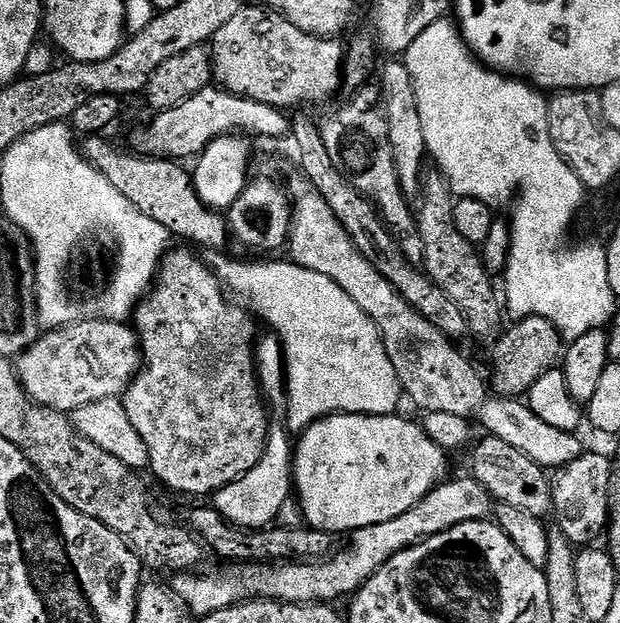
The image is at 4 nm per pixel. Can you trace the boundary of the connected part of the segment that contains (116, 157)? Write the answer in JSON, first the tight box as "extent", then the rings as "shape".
{"extent":[80,135,228,251],"shape":[[[102,135],[85,138],[81,142],[80,152],[93,169],[99,169],[104,179],[108,179],[108,183],[112,183],[112,187],[116,187],[132,203],[132,207],[148,215],[153,222],[160,223],[171,238],[191,241],[199,245],[202,251],[227,248],[228,226],[225,216],[199,199],[198,192],[194,190],[193,176],[187,170],[185,173],[177,160],[135,155],[133,152],[117,153],[106,139]]]}

